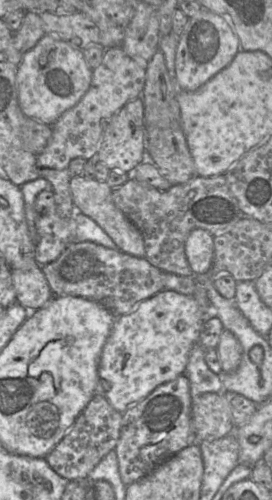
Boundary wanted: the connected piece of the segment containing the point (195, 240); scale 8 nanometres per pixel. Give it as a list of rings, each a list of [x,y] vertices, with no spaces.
[[[204,229],[192,230],[185,242],[185,255],[194,275],[209,274],[214,258],[214,236]]]

